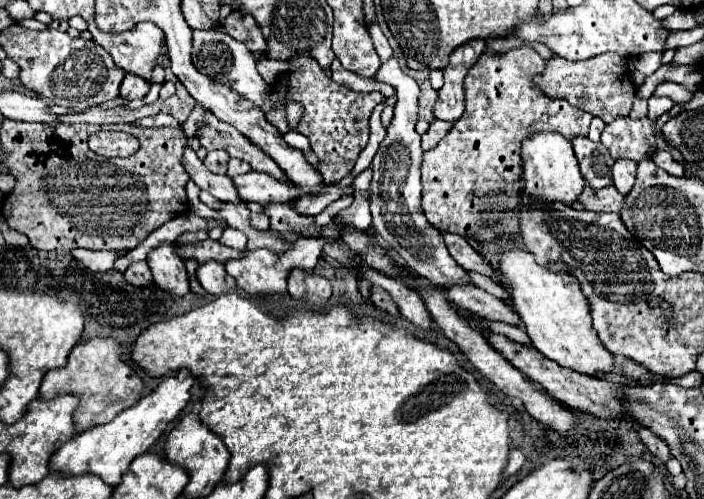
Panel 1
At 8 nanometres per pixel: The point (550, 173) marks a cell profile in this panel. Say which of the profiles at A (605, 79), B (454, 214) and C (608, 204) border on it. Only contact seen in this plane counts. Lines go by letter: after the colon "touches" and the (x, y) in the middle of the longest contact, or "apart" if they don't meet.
A: apart
B: touches (528, 136)
C: touches (581, 190)

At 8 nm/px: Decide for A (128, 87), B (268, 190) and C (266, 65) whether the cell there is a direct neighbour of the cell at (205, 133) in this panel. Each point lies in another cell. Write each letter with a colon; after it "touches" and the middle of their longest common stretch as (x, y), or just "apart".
A: apart
B: touches (277, 180)
C: apart

